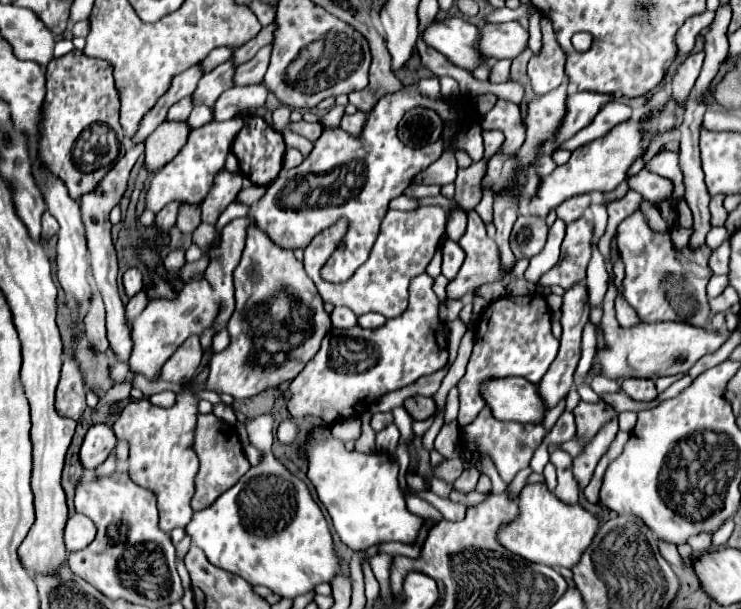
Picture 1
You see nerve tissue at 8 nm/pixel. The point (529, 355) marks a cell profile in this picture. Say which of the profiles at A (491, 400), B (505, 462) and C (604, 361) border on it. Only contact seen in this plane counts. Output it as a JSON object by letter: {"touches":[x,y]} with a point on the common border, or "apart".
{"A":{"touches":[502,377]},"B":{"touches":[474,419]},"C":"apart"}

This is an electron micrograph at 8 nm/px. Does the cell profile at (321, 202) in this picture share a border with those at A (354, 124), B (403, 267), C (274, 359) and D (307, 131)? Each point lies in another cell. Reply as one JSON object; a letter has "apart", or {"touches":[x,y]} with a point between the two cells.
{"A":{"touches":[352,133]},"B":{"touches":[364,261]},"C":{"touches":[268,235]},"D":{"touches":[319,136]}}

